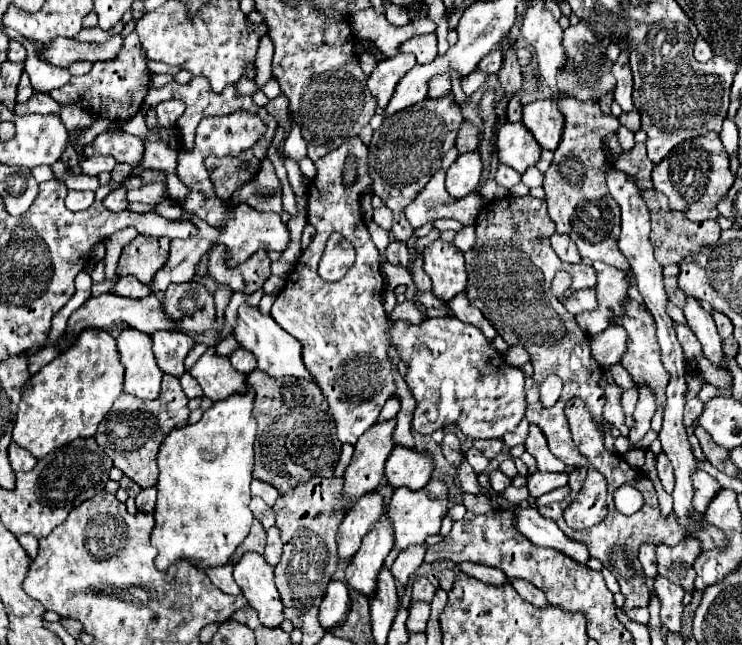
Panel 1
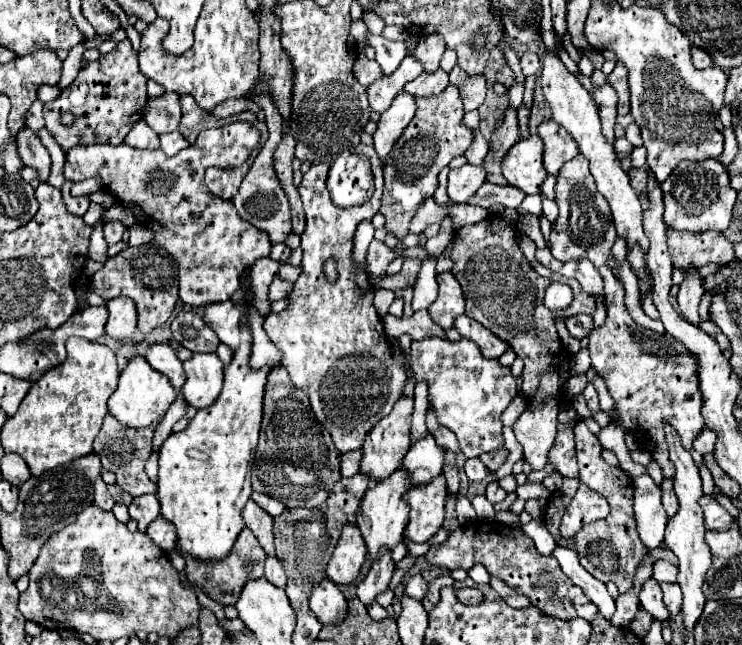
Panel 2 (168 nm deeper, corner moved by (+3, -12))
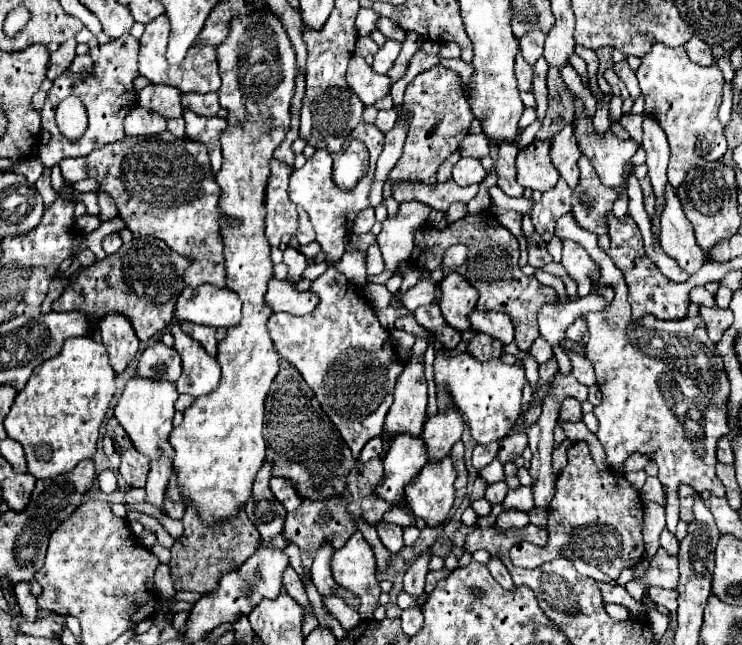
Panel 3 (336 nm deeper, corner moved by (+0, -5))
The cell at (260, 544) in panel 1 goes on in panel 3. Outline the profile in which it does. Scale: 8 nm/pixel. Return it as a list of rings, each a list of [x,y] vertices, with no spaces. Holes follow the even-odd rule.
[[[187,507],[183,525],[185,533],[171,547],[171,563],[169,563],[177,591],[211,593],[213,589],[217,589],[225,573],[239,569],[259,549],[259,539],[261,539],[259,531],[243,509],[239,511],[235,521],[223,521],[223,525],[207,527],[199,521],[197,513],[191,507]]]

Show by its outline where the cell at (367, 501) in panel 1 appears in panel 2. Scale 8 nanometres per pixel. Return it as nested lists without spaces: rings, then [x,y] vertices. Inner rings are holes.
[[[354,524],[344,526],[342,536],[336,544],[336,550],[326,568],[328,580],[332,580],[336,584],[352,584],[362,570],[366,552],[368,550],[366,550],[366,544],[364,544],[364,538],[362,538],[358,526],[354,526]]]

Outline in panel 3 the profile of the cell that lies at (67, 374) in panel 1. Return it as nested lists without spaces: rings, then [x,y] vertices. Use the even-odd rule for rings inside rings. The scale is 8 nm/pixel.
[[[71,337],[61,355],[39,365],[5,417],[5,431],[25,449],[29,473],[37,479],[71,471],[79,461],[95,455],[99,429],[115,395],[115,371],[103,343],[91,337]]]

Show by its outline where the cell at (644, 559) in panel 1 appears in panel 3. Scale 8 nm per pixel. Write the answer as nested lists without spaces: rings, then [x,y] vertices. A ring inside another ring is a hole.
[[[649,587],[649,597],[653,599],[653,603],[675,611],[675,591],[669,589],[661,589],[661,587]]]

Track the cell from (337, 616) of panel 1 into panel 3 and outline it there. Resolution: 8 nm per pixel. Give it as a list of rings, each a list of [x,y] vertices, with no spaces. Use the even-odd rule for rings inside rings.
[[[323,545],[319,549],[319,553],[315,555],[315,561],[313,561],[313,567],[311,567],[311,581],[323,597],[335,595],[337,587],[339,587],[335,583],[335,579],[331,577],[331,567],[329,567],[331,555],[333,555],[333,549],[329,545]]]

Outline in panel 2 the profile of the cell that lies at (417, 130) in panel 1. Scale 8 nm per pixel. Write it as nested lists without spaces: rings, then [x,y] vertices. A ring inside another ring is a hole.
[[[448,86],[440,94],[416,98],[416,114],[402,138],[394,146],[384,166],[384,194],[380,214],[386,218],[386,230],[398,238],[408,234],[408,224],[420,204],[438,188],[438,172],[450,164],[452,158],[466,152],[472,144],[472,130],[464,126],[464,108],[456,86]]]

